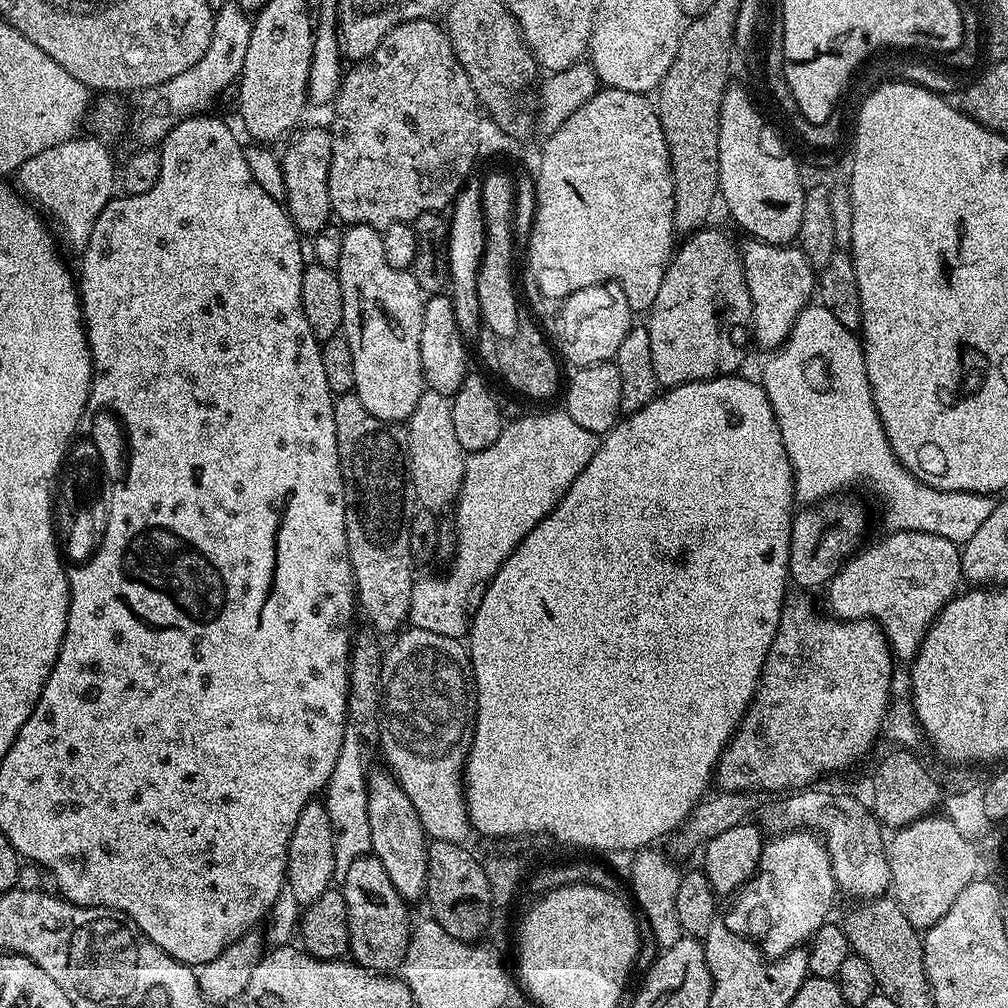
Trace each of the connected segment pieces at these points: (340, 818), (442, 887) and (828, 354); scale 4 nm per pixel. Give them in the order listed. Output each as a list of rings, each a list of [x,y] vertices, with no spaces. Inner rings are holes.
[[[351,728],[345,729],[338,759],[334,764],[333,773],[330,776],[330,782],[324,791],[324,803],[333,830],[336,876],[340,878],[344,876],[352,862],[356,861],[359,857],[367,855],[372,848],[372,843],[370,842],[369,811],[366,810],[366,802],[368,801],[368,770],[367,767],[364,768],[362,747],[364,747],[364,744],[357,732]]]
[[[432,840],[428,846],[428,873],[426,874],[426,901],[431,919],[446,932],[455,936],[470,937],[483,928],[486,918],[487,885],[480,869],[477,857],[467,852],[464,844],[451,844],[441,840]]]
[[[816,302],[804,308],[802,314],[798,314],[798,318],[794,322],[790,334],[784,339],[784,343],[769,356],[772,357],[764,364],[762,383],[766,394],[770,398],[770,406],[774,410],[774,418],[778,422],[778,430],[782,434],[782,446],[786,448],[786,454],[790,458],[792,484],[796,487],[795,499],[799,501],[801,505],[815,506],[829,498],[835,497],[837,494],[843,493],[840,492],[843,488],[852,488],[855,484],[869,484],[869,486],[876,491],[877,498],[884,503],[884,524],[887,527],[886,529],[893,532],[925,532],[926,534],[938,534],[942,538],[950,538],[957,542],[969,540],[969,538],[977,532],[978,526],[982,526],[982,522],[986,522],[986,518],[990,518],[990,510],[994,505],[994,500],[991,495],[981,494],[979,492],[947,492],[946,490],[932,488],[930,485],[921,484],[919,480],[914,479],[898,462],[898,458],[886,438],[886,430],[878,418],[878,410],[874,406],[872,387],[868,381],[868,375],[866,374],[866,362],[864,361],[864,349],[861,341],[858,339],[857,333],[851,332],[846,326],[842,326],[842,322],[838,322],[838,318],[834,318],[834,314],[830,314],[830,310],[826,310],[823,304]]]

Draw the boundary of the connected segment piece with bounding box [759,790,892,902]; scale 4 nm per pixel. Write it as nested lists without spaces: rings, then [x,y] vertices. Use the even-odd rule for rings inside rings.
[[[796,790],[783,798],[776,798],[773,804],[768,804],[759,813],[759,823],[763,825],[769,833],[779,834],[790,832],[793,829],[815,830],[822,837],[826,850],[830,854],[830,862],[834,870],[836,887],[841,893],[848,896],[857,896],[857,901],[874,900],[878,896],[883,896],[892,887],[892,875],[890,874],[890,862],[886,851],[886,836],[883,836],[882,825],[876,819],[871,807],[860,800],[855,800],[852,796],[847,796],[844,792],[812,792],[816,790]]]

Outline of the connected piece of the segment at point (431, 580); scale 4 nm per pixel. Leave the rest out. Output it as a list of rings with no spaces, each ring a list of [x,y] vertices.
[[[567,410],[560,412],[540,412],[537,416],[524,416],[521,420],[509,419],[504,429],[498,434],[494,446],[486,446],[486,450],[471,453],[464,461],[464,477],[462,490],[454,505],[457,520],[458,544],[457,552],[451,563],[447,565],[448,573],[444,577],[417,577],[412,584],[410,596],[409,625],[416,629],[433,631],[445,638],[463,641],[470,627],[469,617],[464,616],[464,608],[469,607],[468,595],[475,588],[481,587],[492,579],[493,574],[510,558],[512,551],[558,506],[560,499],[570,490],[574,478],[586,470],[586,462],[594,458],[601,437],[590,430],[582,430],[574,418],[570,418]]]

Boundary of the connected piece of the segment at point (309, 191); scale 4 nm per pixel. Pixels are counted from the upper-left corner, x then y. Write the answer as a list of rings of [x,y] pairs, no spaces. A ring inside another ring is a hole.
[[[305,127],[305,132],[282,152],[280,165],[284,171],[284,181],[286,182],[286,207],[288,216],[292,220],[292,225],[296,231],[305,237],[311,238],[329,227],[328,220],[333,219],[332,203],[330,202],[330,186],[328,185],[328,171],[330,170],[330,158],[332,157],[332,133],[326,128]]]

